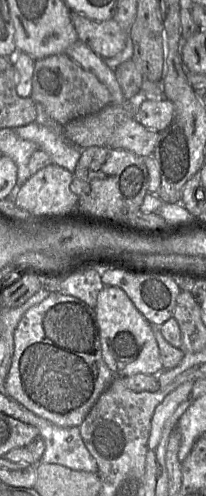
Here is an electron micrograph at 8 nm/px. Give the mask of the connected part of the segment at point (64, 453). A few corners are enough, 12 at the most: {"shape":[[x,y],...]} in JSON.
{"shape":[[39,416],[40,463],[97,473],[79,427]]}

